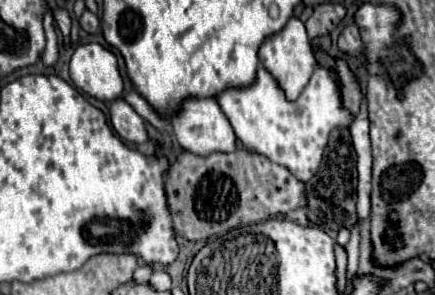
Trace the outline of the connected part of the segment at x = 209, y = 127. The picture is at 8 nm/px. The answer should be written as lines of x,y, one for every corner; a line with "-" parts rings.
188,97
180,103
178,113
174,113
172,117
172,127
174,133
178,137
178,143
192,153
214,153
214,151
224,151
224,153
232,153
232,149
236,149
236,135
234,129
230,125
230,121
224,117
222,109
216,105
216,99
208,97
208,99
196,99
196,97

